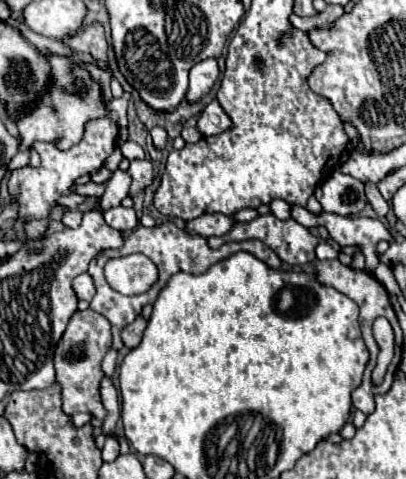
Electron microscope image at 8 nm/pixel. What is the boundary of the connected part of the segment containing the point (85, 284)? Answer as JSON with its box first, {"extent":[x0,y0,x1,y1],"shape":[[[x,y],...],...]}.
{"extent":[72,273,96,301],"shape":[[[88,273],[78,275],[78,277],[72,281],[72,289],[74,289],[76,297],[78,297],[78,299],[84,299],[84,301],[92,301],[92,297],[94,297],[94,293],[96,293],[96,287],[94,287],[94,283],[92,283],[92,279],[90,279]]]}

